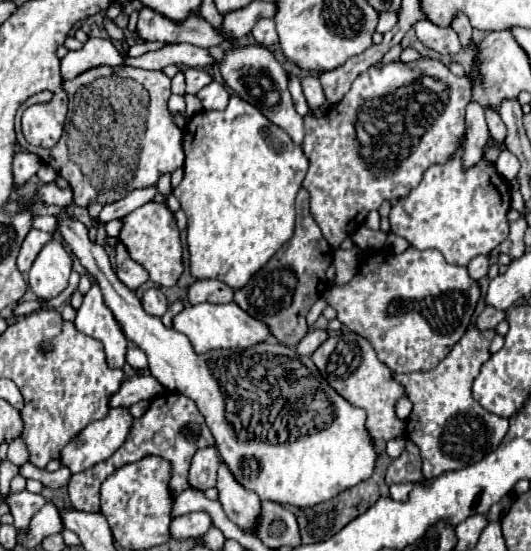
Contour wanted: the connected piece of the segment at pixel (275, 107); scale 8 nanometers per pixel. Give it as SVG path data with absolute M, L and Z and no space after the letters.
M232 46L230 52L220 60L220 72L228 88L234 90L240 98L256 106L272 124L282 128L294 144L302 144L304 140L304 126L302 116L294 110L290 92L288 92L288 78L284 68L276 62L272 52L264 46Z

